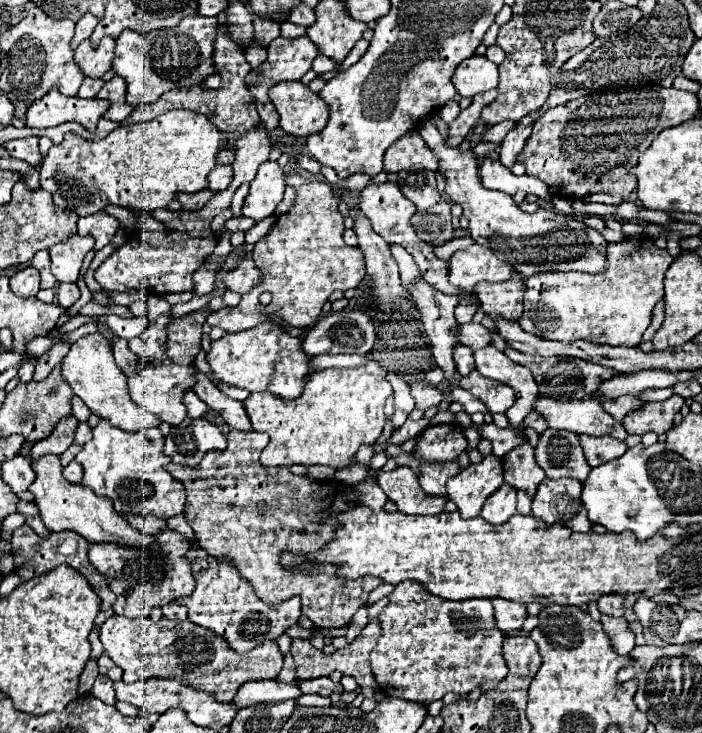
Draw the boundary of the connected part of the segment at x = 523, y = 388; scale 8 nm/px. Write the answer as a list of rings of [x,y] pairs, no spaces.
[[[488,346],[474,352],[476,358],[476,370],[482,376],[488,376],[490,380],[500,380],[502,384],[508,384],[516,392],[516,402],[512,408],[506,410],[506,416],[510,420],[510,426],[520,428],[524,418],[532,412],[532,404],[542,398],[530,370],[526,366],[514,364],[504,356],[504,352]]]

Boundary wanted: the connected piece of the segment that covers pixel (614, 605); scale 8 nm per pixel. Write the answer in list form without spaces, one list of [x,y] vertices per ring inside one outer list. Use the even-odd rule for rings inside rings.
[[[608,594],[598,598],[598,610],[608,616],[622,616],[624,614],[624,596],[620,594]]]

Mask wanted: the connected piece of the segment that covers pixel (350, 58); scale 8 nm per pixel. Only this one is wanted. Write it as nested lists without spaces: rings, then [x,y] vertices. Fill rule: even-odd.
[[[362,38],[362,40],[360,40],[360,42],[358,42],[358,44],[356,44],[356,46],[350,50],[350,54],[348,54],[348,56],[346,56],[346,60],[340,64],[340,68],[342,68],[342,70],[346,70],[348,66],[356,64],[356,62],[358,62],[358,60],[364,56],[366,48],[368,48],[368,40],[364,40],[364,38]]]

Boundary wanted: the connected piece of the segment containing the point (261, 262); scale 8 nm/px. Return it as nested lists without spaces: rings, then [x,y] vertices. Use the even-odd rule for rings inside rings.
[[[286,174],[286,184],[300,190],[300,212],[292,210],[278,216],[272,230],[254,248],[252,260],[260,268],[264,284],[244,294],[238,306],[212,312],[206,320],[210,326],[220,326],[226,332],[240,332],[264,322],[266,316],[280,316],[290,326],[310,328],[332,292],[346,292],[362,282],[366,274],[364,252],[360,252],[358,246],[346,245],[343,240],[344,218],[338,210],[339,197],[332,192],[332,186],[320,180],[306,180],[300,174]],[[262,292],[272,294],[268,306],[260,306],[258,302]]]

